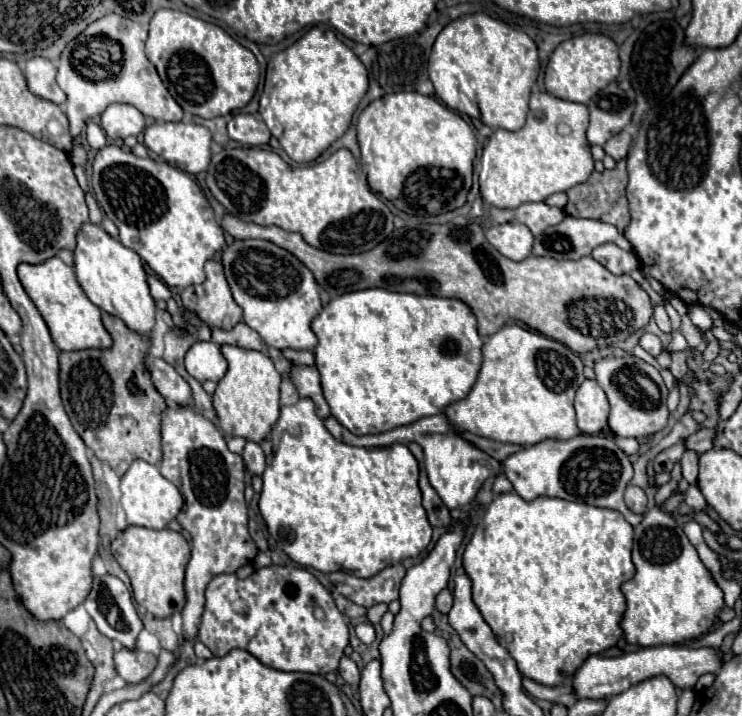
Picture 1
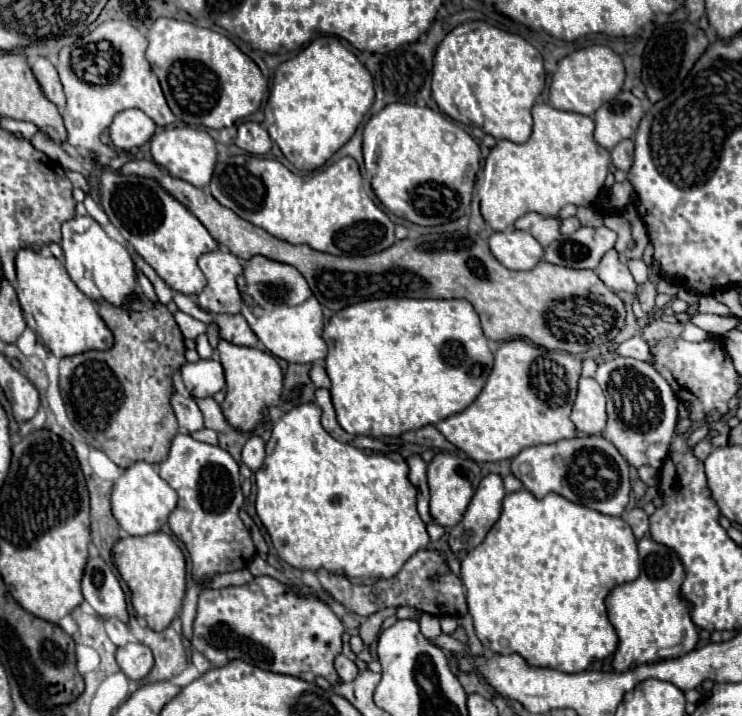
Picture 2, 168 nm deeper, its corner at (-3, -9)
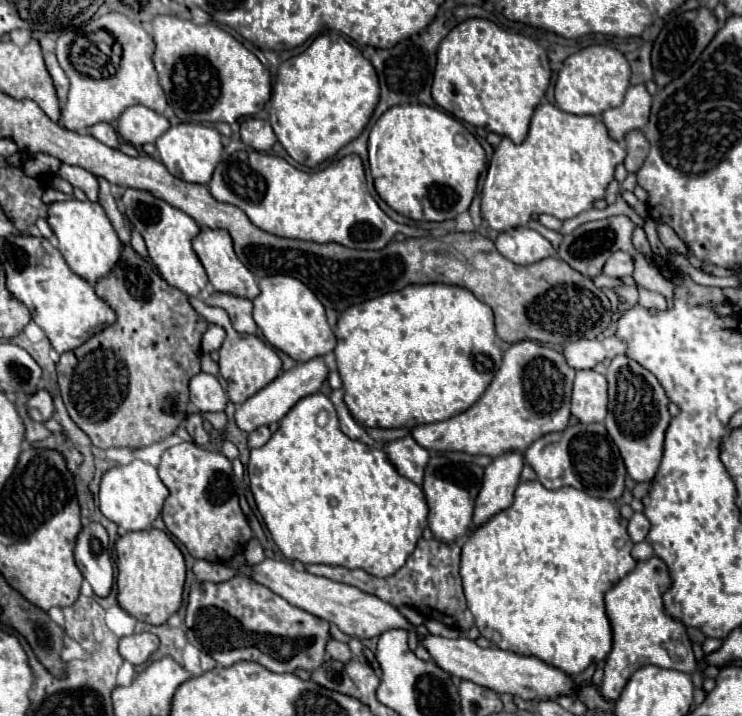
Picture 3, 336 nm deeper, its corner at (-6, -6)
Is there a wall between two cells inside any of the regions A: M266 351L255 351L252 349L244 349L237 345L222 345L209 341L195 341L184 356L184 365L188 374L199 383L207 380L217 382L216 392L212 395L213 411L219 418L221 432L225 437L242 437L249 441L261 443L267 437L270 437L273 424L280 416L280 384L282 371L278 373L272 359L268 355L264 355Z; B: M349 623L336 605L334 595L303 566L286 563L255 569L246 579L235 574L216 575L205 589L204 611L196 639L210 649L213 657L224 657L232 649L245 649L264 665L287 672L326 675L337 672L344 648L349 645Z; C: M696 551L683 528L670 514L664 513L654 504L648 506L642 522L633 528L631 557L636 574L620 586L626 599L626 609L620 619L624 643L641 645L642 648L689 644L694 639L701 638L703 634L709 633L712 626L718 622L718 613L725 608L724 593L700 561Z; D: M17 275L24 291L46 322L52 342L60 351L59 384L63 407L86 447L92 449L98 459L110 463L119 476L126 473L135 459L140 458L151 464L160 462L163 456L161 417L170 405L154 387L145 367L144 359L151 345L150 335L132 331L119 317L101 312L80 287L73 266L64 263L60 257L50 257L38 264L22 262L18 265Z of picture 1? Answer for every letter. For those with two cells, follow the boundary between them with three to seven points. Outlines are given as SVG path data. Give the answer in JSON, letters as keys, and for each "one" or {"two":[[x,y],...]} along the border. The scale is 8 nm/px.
{"A":{"two":[[221,346],[221,354],[227,363],[227,367],[223,377],[216,381]]},"B":"one","C":"one","D":{"two":[[101,312],[101,323],[112,340],[108,348],[93,347],[60,352]]}}

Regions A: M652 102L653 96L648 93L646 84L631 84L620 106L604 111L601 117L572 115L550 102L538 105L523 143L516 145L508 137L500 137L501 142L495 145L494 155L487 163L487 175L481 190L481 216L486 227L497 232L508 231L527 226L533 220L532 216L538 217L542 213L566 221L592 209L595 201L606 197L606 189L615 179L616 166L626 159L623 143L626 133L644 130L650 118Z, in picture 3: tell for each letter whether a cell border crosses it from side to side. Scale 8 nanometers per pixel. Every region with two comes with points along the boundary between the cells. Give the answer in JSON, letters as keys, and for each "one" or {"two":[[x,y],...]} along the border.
{"A":{"two":[[600,117],[608,132],[622,143]]}}

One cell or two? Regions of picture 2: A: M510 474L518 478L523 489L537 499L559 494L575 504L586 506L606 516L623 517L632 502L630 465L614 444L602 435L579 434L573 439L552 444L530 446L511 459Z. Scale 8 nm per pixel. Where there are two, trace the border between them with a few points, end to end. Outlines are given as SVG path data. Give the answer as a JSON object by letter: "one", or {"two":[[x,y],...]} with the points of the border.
{"A":"one"}

